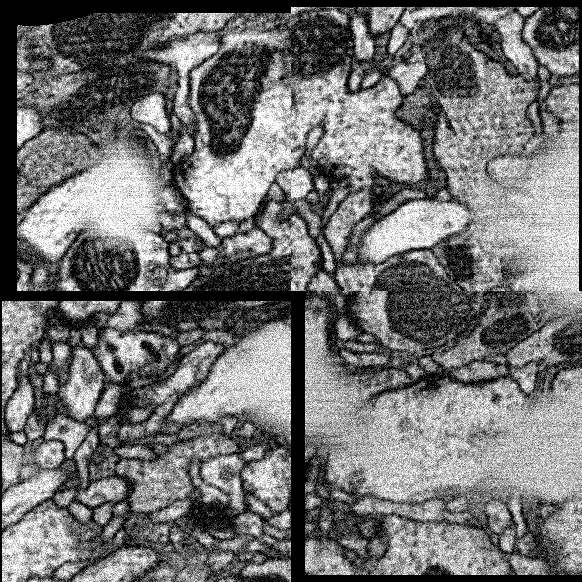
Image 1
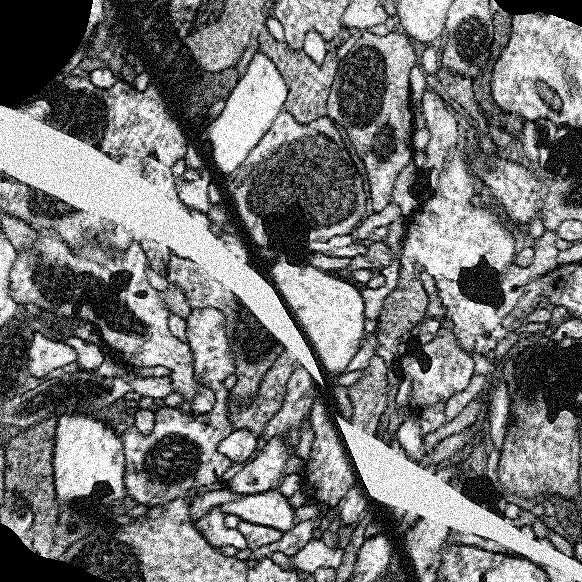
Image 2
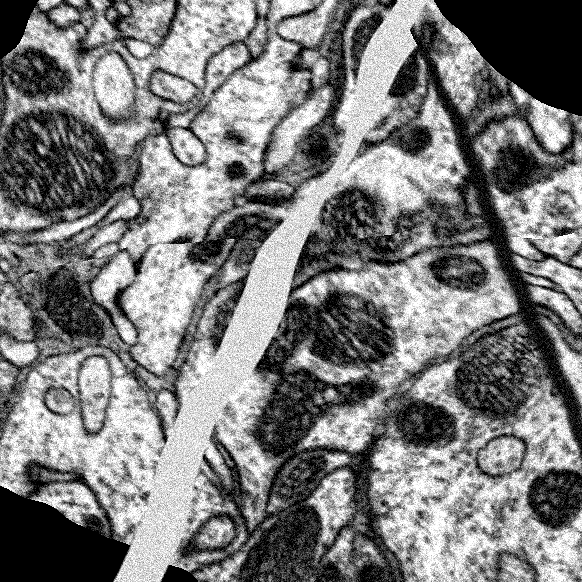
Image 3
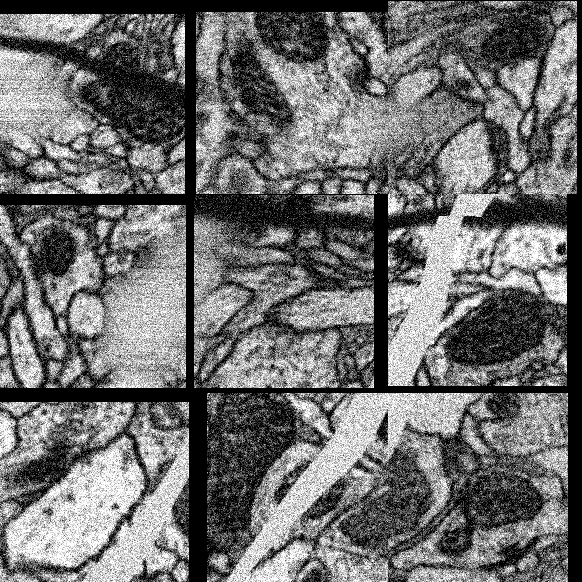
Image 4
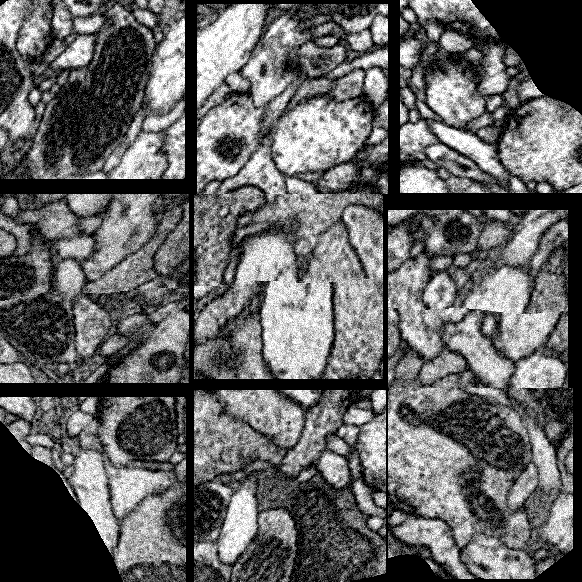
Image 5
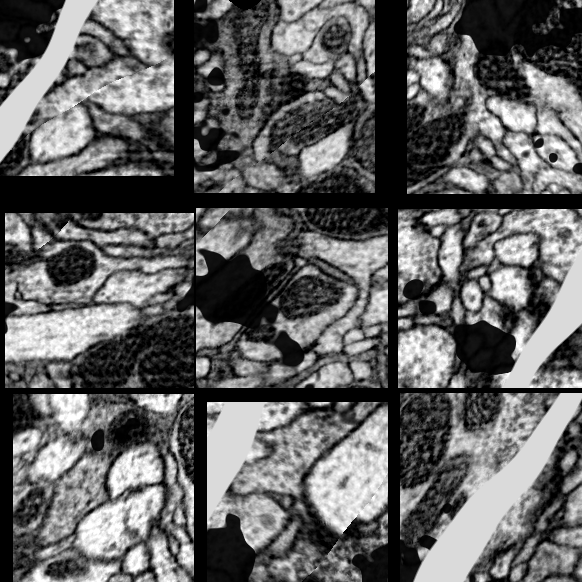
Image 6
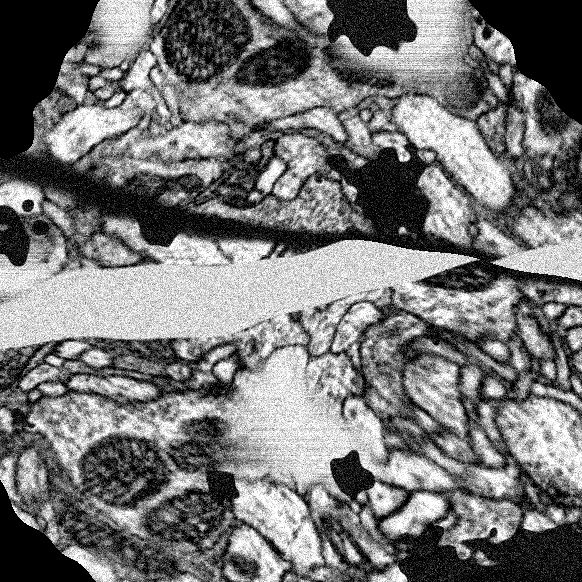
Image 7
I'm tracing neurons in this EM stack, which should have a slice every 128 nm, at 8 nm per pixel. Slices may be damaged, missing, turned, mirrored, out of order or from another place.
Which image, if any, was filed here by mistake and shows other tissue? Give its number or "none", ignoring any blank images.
3

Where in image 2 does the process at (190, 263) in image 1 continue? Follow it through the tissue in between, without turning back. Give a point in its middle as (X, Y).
(204, 401)

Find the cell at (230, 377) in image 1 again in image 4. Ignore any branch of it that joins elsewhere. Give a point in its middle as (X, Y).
(72, 521)

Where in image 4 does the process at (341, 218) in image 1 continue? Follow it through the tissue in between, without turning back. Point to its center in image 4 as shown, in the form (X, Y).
(394, 485)

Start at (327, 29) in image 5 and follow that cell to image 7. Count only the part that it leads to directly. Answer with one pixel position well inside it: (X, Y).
(575, 337)

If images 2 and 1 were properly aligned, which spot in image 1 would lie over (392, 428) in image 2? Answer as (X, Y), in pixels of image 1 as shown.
(197, 469)

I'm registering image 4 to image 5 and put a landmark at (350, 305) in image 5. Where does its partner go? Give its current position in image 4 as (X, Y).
(34, 466)

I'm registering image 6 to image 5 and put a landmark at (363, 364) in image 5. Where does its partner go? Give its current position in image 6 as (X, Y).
(301, 419)

